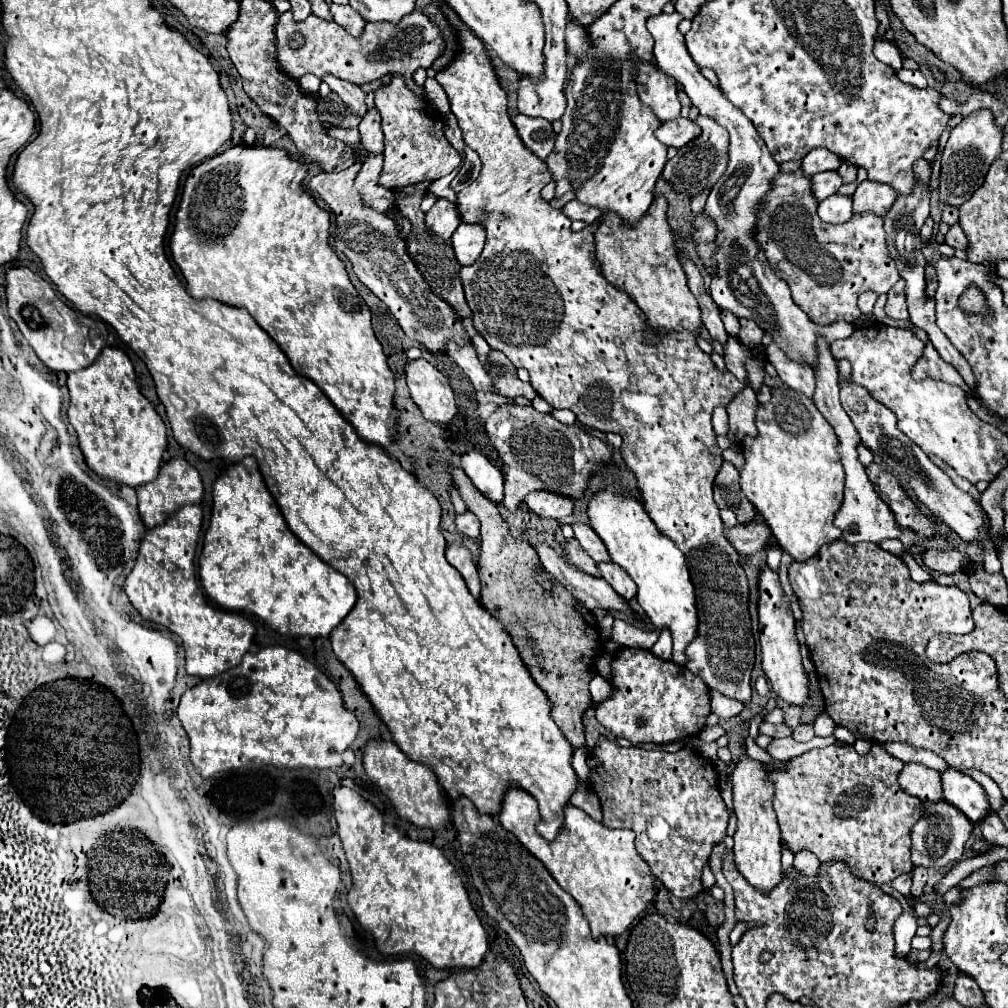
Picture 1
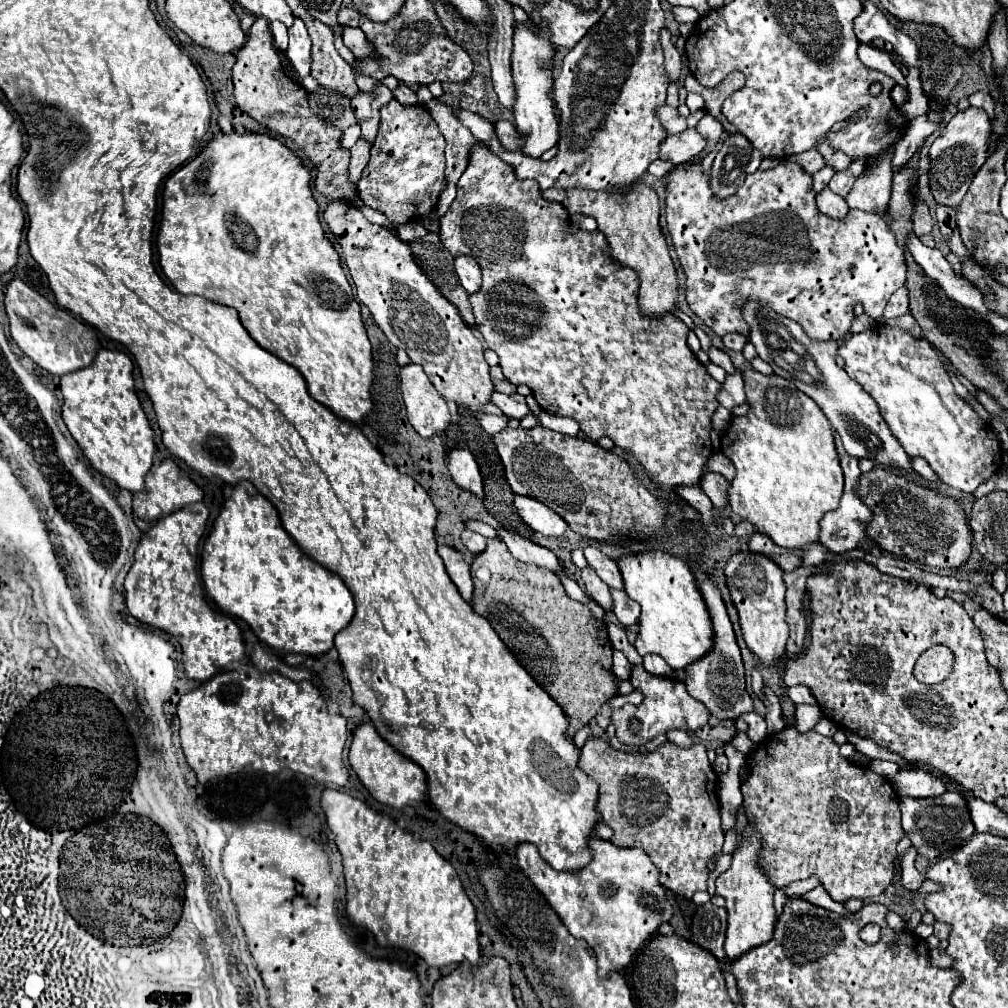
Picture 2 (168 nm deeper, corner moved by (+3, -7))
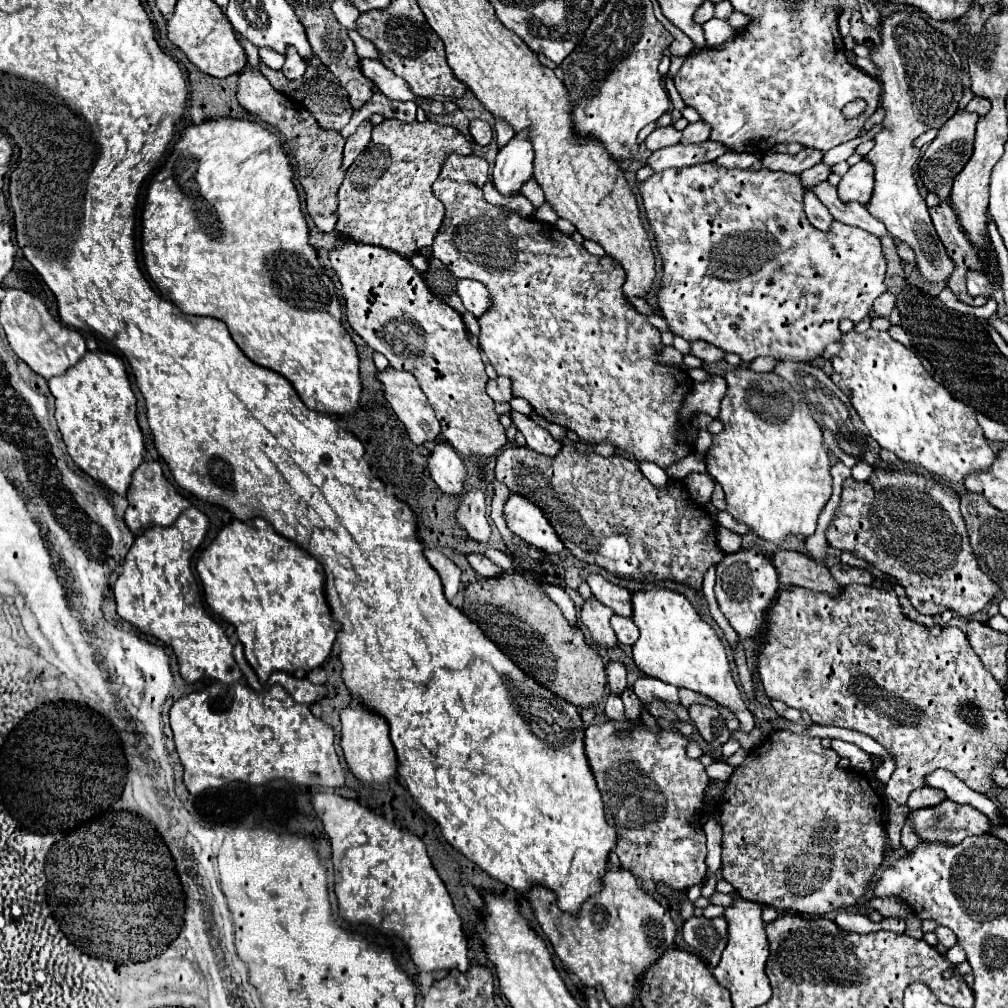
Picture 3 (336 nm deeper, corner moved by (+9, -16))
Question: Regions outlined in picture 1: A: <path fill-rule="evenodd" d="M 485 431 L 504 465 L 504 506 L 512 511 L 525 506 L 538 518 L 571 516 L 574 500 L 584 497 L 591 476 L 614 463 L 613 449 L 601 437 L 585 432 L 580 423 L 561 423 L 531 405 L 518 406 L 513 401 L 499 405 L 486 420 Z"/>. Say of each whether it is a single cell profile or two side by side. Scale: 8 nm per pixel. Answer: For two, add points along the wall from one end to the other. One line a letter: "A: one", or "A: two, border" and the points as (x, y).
A: two, border (573, 500), (553, 491), (539, 489), (531, 491), (523, 499), (523, 505)

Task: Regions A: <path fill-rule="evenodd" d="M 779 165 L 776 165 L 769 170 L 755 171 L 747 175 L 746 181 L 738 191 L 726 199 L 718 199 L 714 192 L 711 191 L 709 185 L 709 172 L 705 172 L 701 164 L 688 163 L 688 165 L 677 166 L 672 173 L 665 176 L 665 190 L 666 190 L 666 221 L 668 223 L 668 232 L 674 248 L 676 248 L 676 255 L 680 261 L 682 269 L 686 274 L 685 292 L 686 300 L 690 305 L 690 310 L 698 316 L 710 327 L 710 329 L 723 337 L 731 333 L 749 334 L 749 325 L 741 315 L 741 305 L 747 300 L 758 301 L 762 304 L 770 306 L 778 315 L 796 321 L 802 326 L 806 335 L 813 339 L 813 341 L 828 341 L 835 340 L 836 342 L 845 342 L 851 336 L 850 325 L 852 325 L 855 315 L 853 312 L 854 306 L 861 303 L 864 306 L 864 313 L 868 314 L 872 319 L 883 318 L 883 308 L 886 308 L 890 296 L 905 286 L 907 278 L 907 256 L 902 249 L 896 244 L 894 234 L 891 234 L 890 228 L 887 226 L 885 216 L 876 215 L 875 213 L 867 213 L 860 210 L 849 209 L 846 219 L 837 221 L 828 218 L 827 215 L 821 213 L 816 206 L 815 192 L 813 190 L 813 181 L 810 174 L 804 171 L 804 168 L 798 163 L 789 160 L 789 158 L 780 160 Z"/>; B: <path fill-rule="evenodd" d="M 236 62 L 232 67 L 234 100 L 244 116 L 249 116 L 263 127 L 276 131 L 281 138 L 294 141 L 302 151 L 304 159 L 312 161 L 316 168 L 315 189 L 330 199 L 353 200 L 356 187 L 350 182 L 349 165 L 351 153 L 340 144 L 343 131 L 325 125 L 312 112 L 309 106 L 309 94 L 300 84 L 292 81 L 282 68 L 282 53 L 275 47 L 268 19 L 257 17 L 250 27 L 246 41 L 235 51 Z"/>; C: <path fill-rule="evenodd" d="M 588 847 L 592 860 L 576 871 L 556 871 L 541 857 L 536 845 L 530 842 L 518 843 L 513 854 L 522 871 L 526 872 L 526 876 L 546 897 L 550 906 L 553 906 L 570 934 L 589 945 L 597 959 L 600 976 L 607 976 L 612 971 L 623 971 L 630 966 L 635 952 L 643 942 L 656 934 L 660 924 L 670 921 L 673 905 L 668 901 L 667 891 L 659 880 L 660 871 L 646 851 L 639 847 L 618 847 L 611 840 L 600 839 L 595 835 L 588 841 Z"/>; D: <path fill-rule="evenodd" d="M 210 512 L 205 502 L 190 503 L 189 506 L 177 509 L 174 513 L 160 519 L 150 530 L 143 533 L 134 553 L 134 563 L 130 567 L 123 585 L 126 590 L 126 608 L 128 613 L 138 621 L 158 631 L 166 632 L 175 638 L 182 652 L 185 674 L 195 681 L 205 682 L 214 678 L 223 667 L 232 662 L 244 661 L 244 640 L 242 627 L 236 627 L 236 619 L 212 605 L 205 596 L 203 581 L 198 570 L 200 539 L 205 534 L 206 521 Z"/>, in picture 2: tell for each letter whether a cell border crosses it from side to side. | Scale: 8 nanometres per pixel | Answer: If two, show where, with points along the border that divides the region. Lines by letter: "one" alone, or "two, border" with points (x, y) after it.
A: one
B: one
C: one
D: one

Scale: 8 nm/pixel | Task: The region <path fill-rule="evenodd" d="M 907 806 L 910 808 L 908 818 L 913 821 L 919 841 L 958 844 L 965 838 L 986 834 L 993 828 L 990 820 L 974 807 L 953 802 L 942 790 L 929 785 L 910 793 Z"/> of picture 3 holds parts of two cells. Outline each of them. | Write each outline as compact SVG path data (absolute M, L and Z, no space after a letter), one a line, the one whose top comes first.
M927 785L910 793L907 806L910 808L910 811L919 811L921 808L932 808L938 806L938 804L946 799L947 796L942 790Z
M949 799L943 800L938 806L932 808L921 808L919 811L911 810L908 818L913 821L919 841L958 844L965 838L986 834L993 828L990 825L990 820L974 807L962 805Z

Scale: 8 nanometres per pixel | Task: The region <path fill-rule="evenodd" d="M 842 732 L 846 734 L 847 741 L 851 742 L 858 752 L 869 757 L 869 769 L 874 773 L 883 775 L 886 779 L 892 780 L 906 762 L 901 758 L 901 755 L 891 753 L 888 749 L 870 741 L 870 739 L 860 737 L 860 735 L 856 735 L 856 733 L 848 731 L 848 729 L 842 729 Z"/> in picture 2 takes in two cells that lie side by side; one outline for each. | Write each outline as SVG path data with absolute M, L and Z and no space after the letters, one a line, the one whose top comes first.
M842 729L842 732L846 734L847 741L851 742L858 752L866 755L869 759L881 759L881 760L889 760L898 763L898 766L903 766L905 764L905 760L901 758L901 755L896 753L891 753L888 749L884 747L880 747L876 745L870 739L866 739L865 737L860 737L860 735L856 735L856 733L852 733L848 731L848 729Z
M871 759L869 763L871 771L883 775L883 777L889 780L892 780L896 773L898 773L898 770L902 769L901 766L898 766L898 763L889 760Z

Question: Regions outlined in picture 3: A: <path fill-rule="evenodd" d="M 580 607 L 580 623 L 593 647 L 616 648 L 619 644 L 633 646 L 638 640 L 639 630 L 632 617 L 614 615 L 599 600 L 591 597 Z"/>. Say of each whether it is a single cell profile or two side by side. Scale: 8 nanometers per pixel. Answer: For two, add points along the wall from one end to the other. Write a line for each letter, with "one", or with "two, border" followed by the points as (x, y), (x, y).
A: two, border (613, 614), (610, 619), (610, 626), (619, 643)

